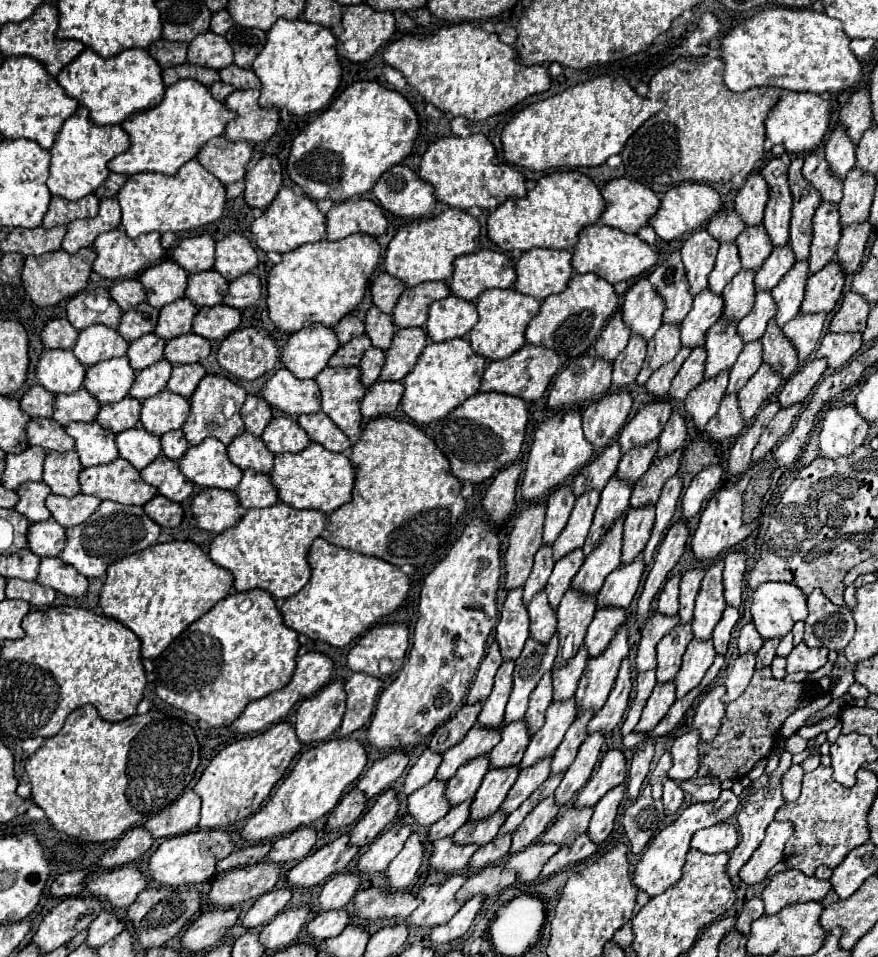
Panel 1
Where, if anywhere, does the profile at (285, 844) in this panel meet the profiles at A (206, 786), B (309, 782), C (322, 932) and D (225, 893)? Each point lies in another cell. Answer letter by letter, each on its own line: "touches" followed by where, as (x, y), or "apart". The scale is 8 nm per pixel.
A: apart
B: touches (291, 831)
C: apart
D: touches (274, 860)

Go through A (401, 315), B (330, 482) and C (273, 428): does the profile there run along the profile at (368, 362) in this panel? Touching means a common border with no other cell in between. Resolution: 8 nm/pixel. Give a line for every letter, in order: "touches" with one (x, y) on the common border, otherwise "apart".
A: apart
B: apart
C: apart

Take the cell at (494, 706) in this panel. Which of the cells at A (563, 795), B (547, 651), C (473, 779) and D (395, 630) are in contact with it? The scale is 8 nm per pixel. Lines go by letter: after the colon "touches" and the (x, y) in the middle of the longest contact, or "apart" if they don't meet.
A: apart
B: touches (511, 690)
C: apart
D: apart

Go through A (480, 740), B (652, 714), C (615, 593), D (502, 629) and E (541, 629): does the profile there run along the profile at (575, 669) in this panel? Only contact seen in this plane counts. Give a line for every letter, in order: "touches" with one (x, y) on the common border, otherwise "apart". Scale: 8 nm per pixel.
A: apart
B: apart
C: apart
D: apart
E: apart

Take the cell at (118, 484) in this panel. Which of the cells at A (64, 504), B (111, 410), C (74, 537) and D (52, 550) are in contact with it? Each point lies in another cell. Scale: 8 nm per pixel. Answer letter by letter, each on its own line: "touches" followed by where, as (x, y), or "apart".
A: touches (90, 495)
B: apart
C: touches (121, 503)
D: apart

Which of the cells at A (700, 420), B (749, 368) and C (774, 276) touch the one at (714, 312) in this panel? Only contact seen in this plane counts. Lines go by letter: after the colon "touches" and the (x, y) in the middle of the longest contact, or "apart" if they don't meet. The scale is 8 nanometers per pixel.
A: apart
B: apart
C: apart

